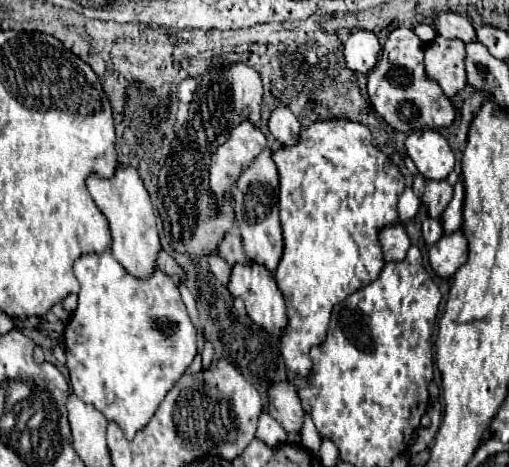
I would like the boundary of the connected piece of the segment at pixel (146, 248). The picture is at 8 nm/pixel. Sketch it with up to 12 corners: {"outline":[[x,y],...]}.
{"outline":[[133,167],[87,189],[111,225],[111,253],[127,273],[157,269],[159,231]]}

